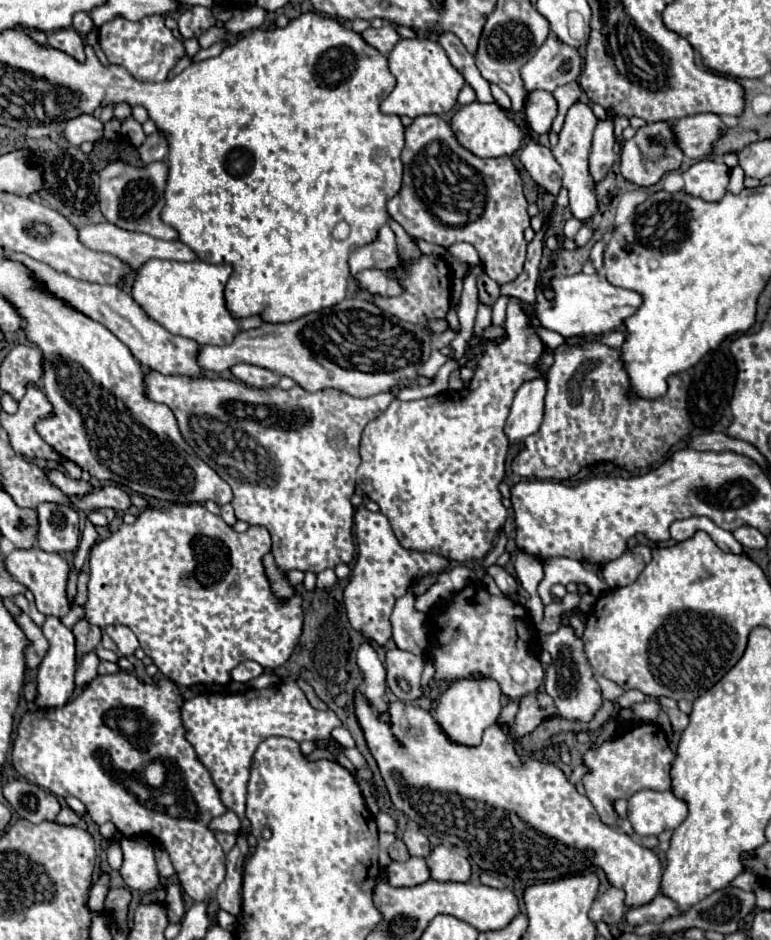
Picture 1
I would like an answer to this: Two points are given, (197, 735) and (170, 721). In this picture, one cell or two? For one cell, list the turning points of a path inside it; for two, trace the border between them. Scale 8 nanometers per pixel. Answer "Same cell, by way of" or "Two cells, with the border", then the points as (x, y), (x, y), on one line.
Two cells, with the border (186, 697), (184, 704), (180, 707), (180, 717), (182, 725), (184, 725), (185, 736), (188, 743), (194, 748), (200, 763), (210, 773)

